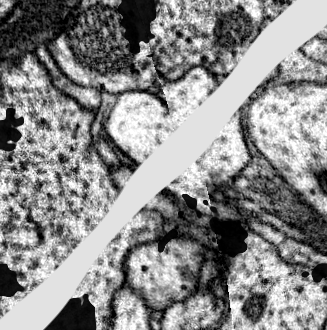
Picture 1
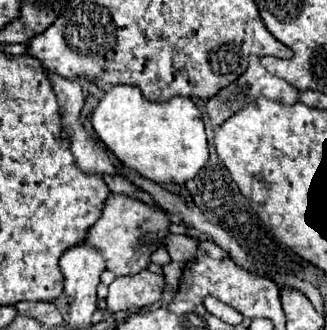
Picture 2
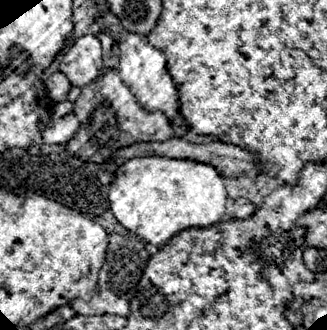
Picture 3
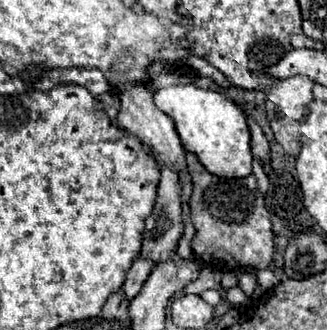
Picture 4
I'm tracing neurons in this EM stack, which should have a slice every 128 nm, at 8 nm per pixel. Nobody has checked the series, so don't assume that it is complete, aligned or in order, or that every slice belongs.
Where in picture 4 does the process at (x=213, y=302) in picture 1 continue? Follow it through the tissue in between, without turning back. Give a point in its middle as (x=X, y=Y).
(x=189, y=312)

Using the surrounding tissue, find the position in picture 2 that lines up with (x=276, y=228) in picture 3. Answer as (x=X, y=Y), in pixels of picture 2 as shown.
(x=85, y=40)

